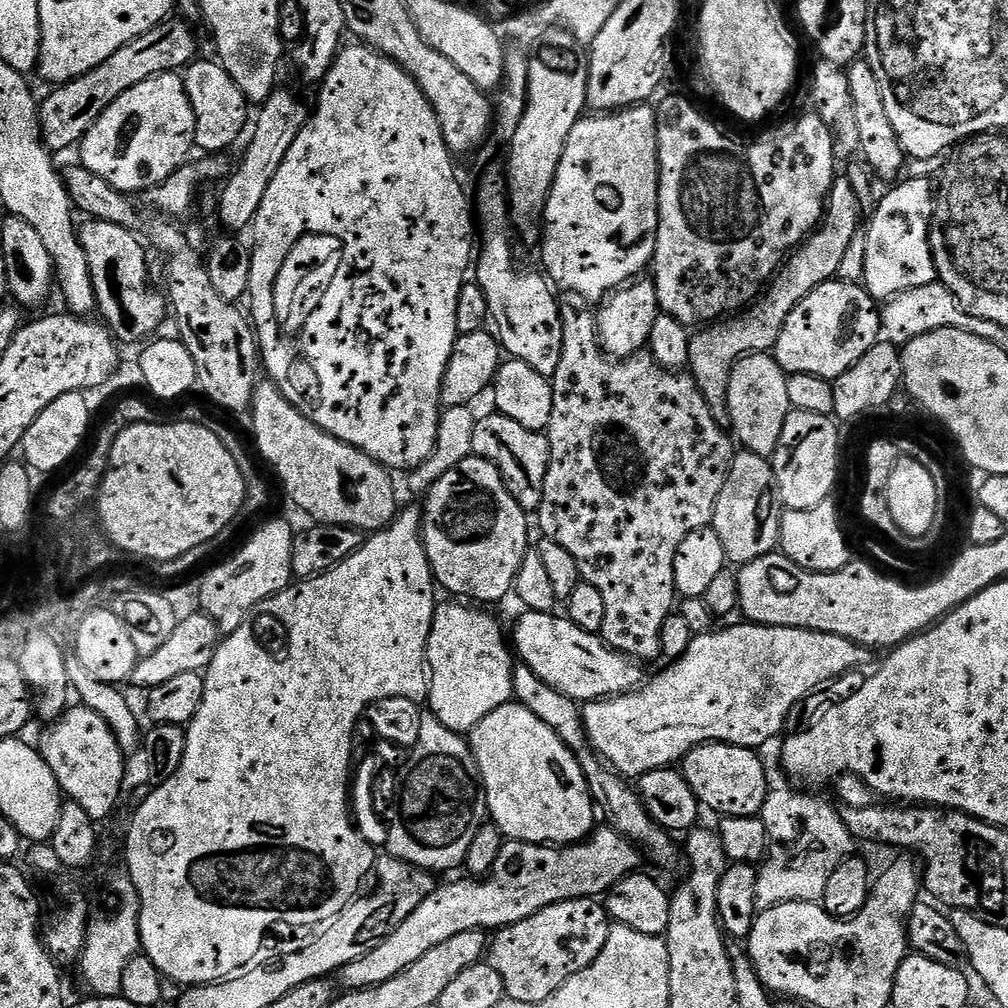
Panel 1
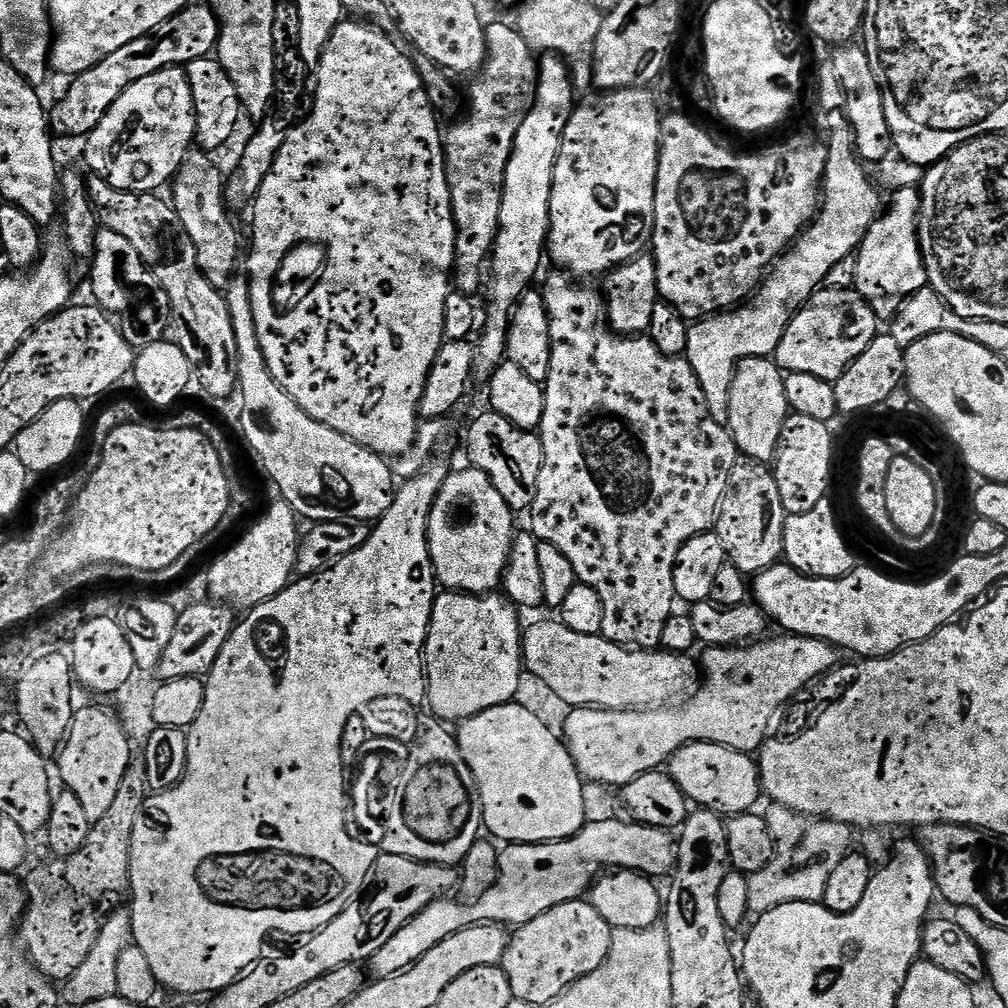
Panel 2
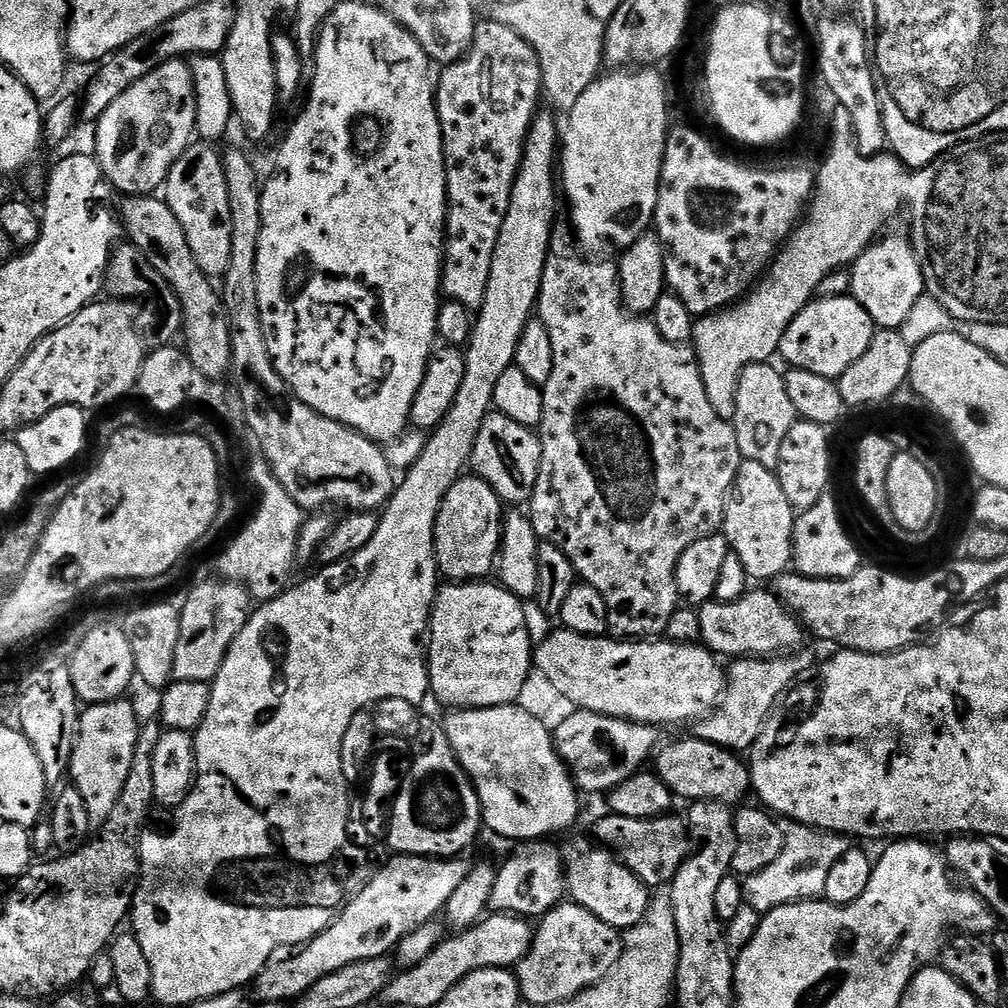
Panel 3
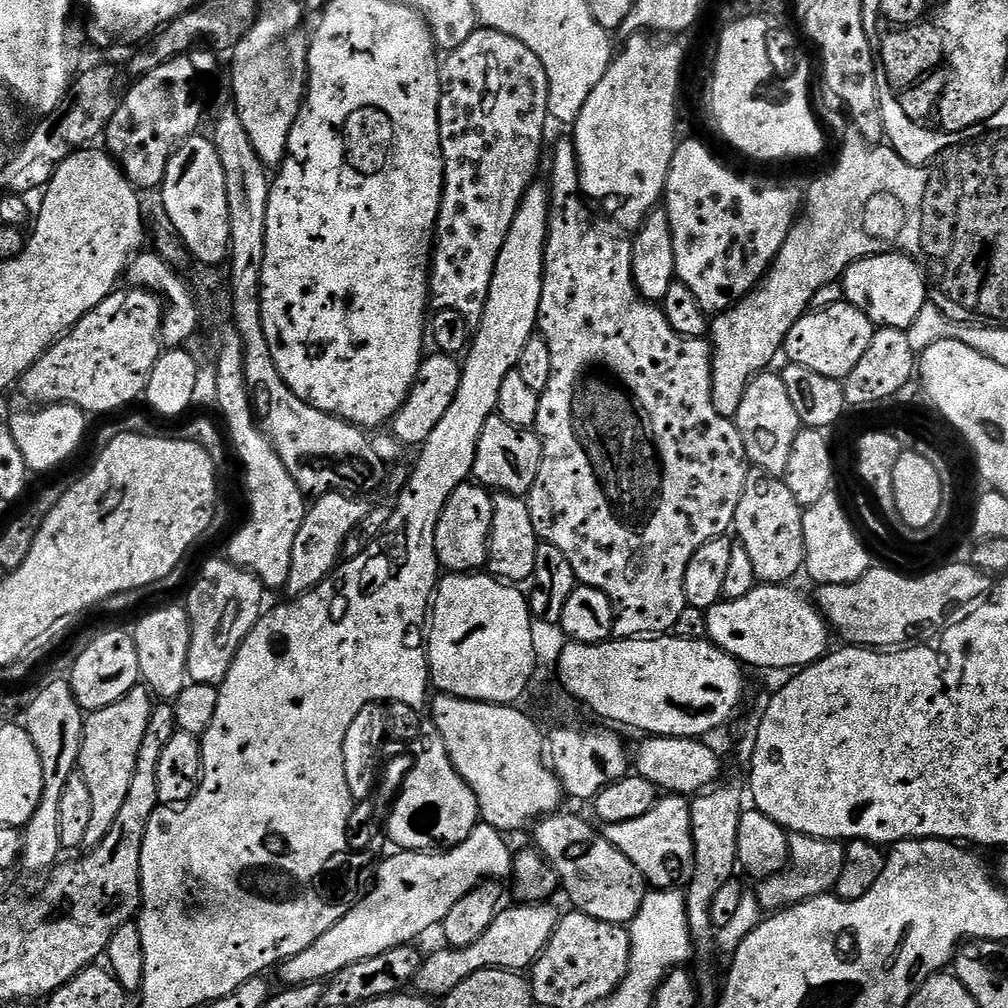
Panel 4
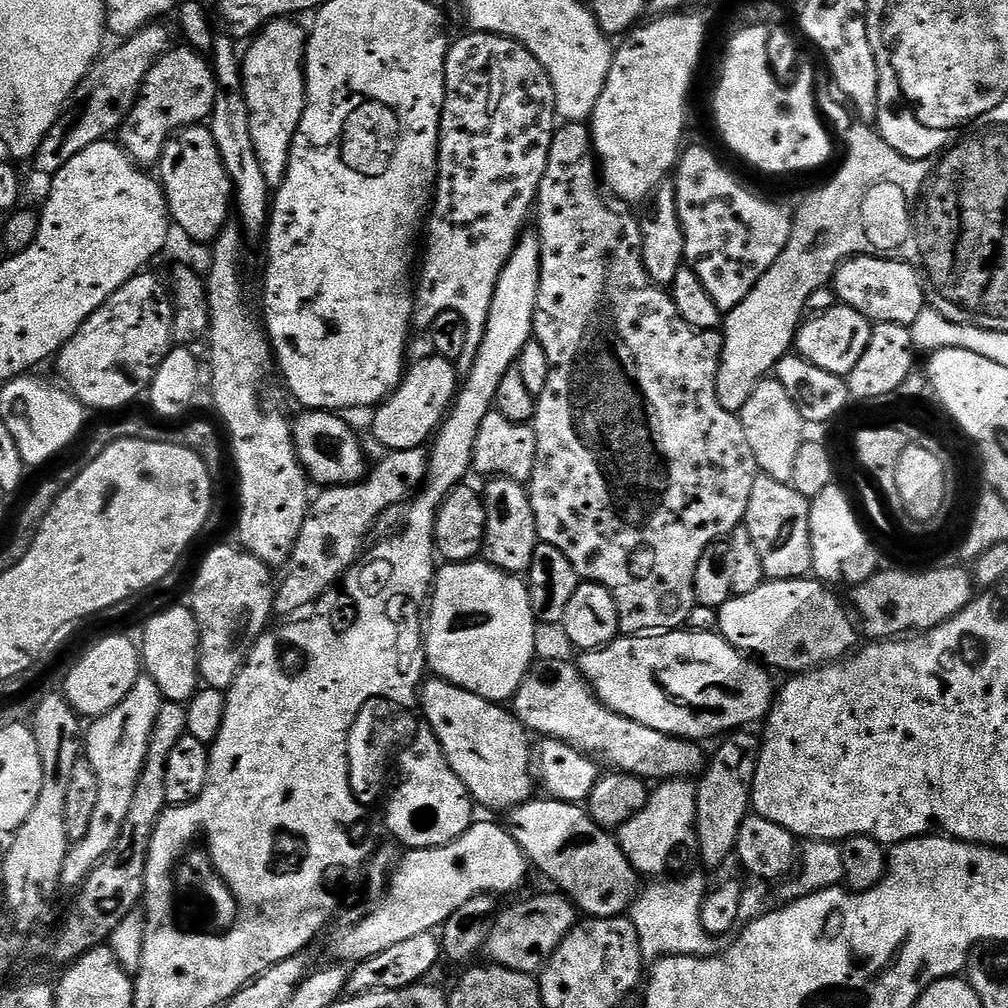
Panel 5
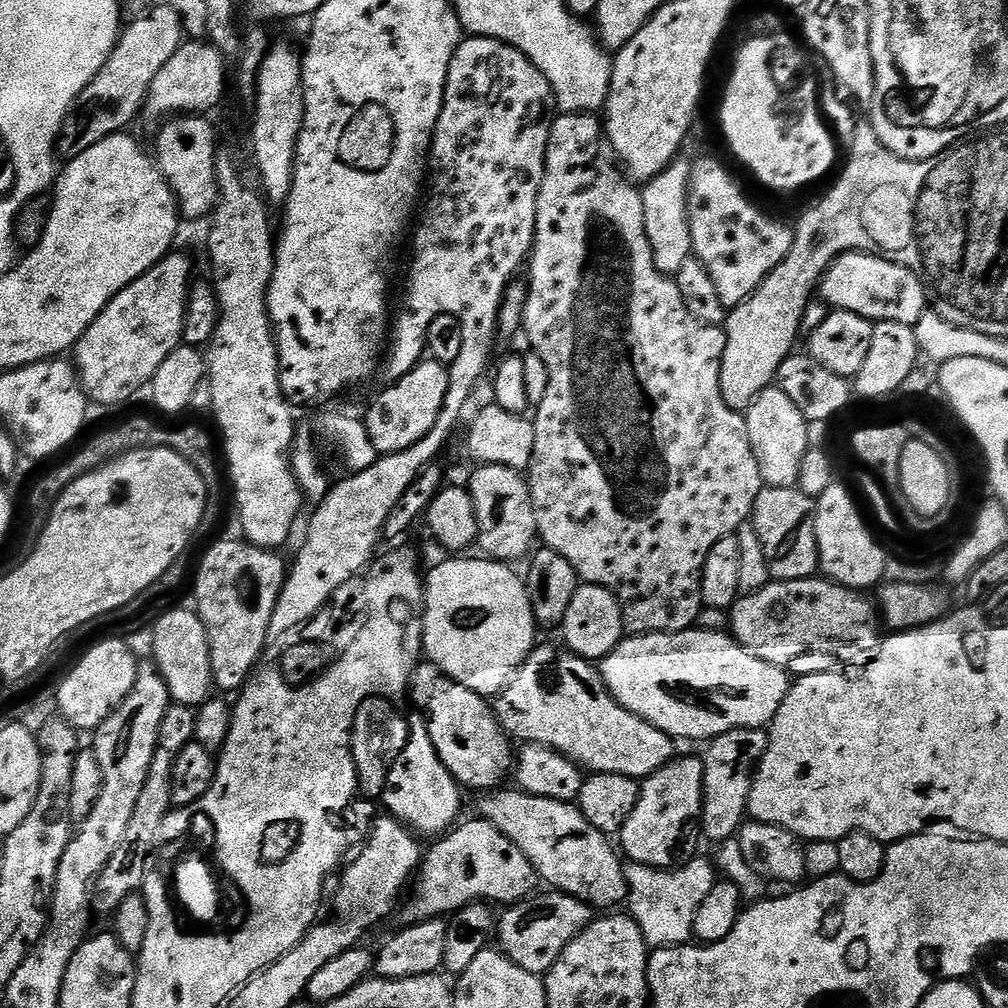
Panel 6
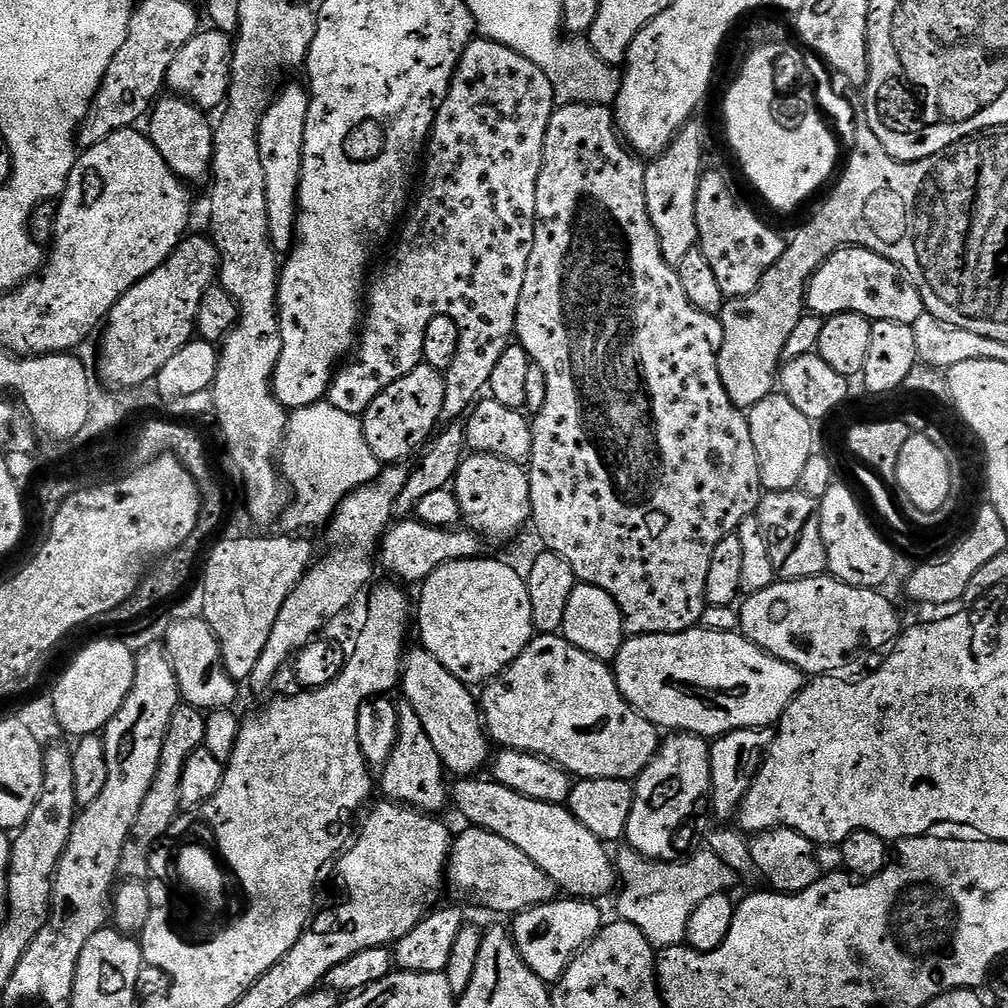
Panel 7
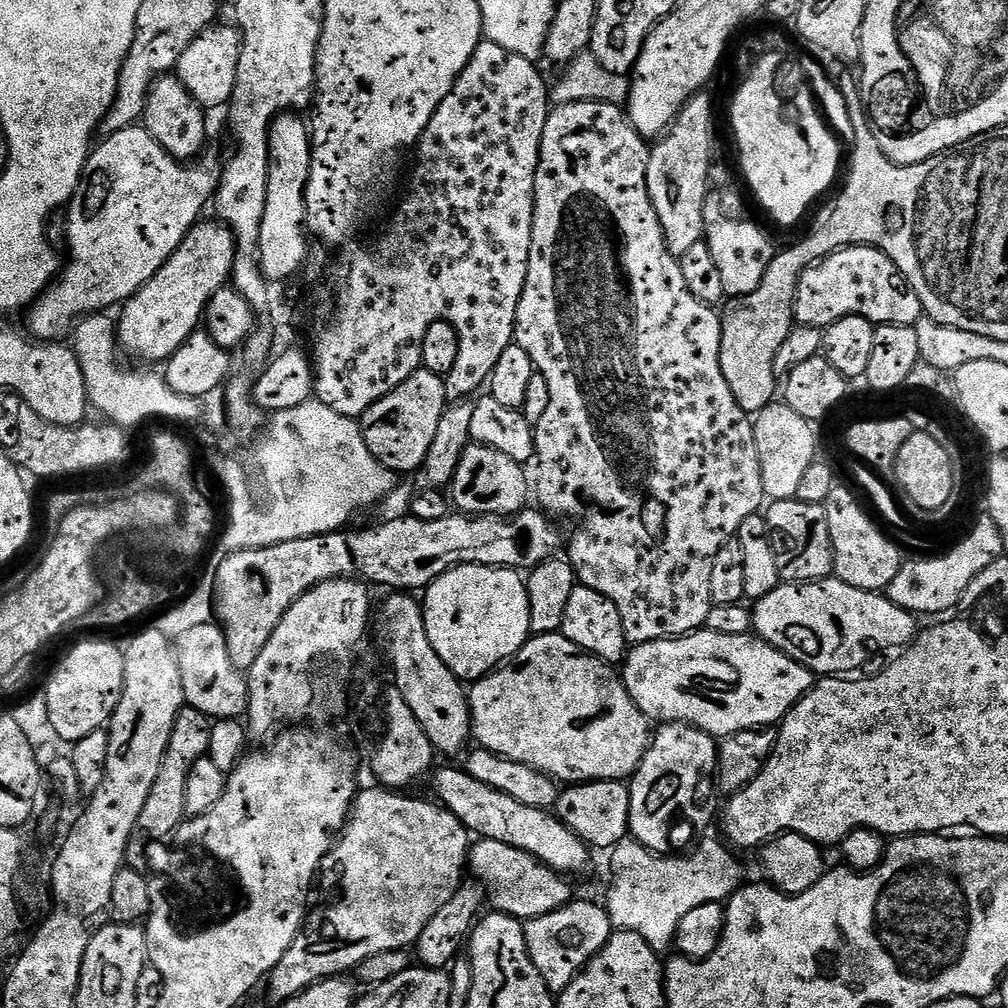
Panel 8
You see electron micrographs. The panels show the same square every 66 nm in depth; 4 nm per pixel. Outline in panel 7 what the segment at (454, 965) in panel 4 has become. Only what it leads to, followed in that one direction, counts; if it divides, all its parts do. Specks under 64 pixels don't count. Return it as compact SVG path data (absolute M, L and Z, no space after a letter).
M557 898L511 917L512 942L526 966L530 966L544 984L556 985L573 958L600 933L602 919L596 907L590 900Z

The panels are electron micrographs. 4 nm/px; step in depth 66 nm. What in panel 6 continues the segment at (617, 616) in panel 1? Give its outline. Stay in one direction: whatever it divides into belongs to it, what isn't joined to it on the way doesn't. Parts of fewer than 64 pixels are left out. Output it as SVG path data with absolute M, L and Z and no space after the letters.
M566 112L557 115L556 119L552 121L550 142L546 150L544 177L542 178L542 186L538 194L536 241L532 243L532 254L526 264L526 273L528 272L528 277L526 277L528 297L526 298L526 306L524 307L522 332L523 335L528 335L528 344L532 347L529 349L531 349L535 356L542 358L542 362L546 362L546 370L550 374L550 386L546 386L546 398L542 398L542 402L535 405L534 408L534 412L536 412L536 416L534 415L534 454L532 455L532 463L526 469L526 479L528 481L532 505L534 506L534 518L536 519L539 543L543 547L562 554L562 558L566 558L566 562L570 562L570 566L574 566L576 575L580 577L583 583L605 588L607 592L614 594L614 598L620 603L620 613L624 619L625 633L686 632L695 625L702 607L702 566L706 566L706 554L710 554L714 542L718 542L724 536L733 535L736 529L749 523L752 511L754 510L754 502L766 485L762 474L758 470L758 458L754 458L754 450L750 446L747 419L741 413L730 410L730 406L726 406L726 402L722 398L720 367L722 366L724 351L726 350L726 334L724 333L724 329L706 326L702 322L698 322L696 318L691 317L690 312L686 310L686 304L682 302L682 294L678 294L678 286L676 285L675 279L671 276L663 276L658 270L658 266L654 266L654 254L650 248L650 238L646 238L646 218L642 214L642 198L640 194L641 189L635 183L630 182L627 175L622 171L621 165L618 163L605 137L604 126L599 115L591 112Z

